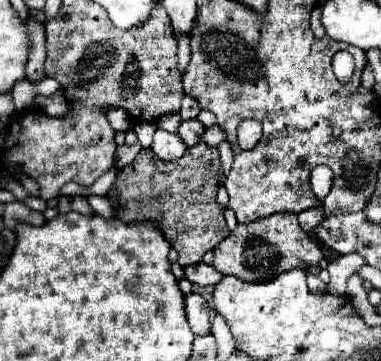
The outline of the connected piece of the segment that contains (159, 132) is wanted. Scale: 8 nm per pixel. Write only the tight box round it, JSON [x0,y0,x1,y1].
[152,129,186,161]

